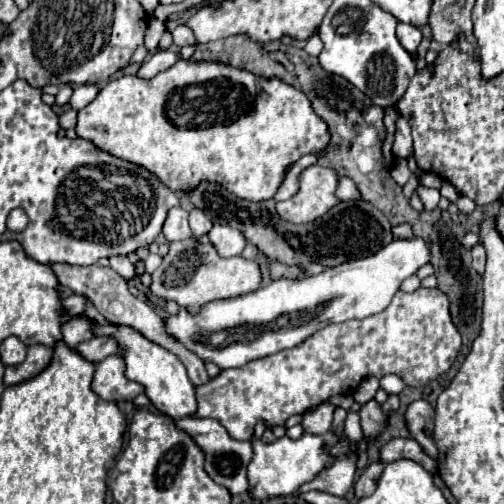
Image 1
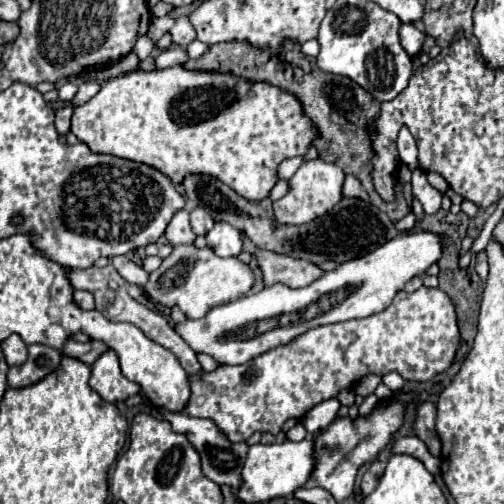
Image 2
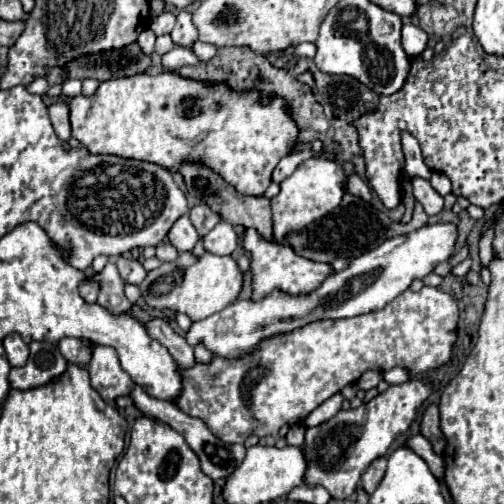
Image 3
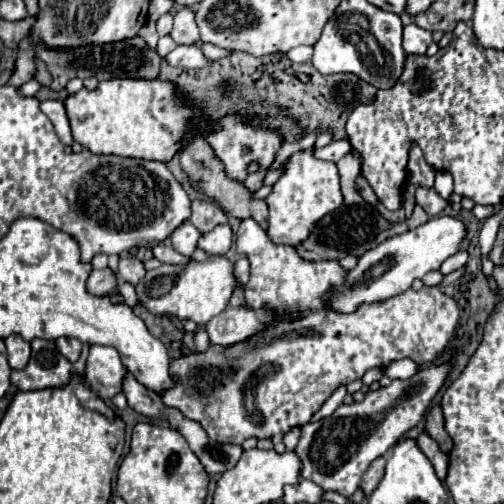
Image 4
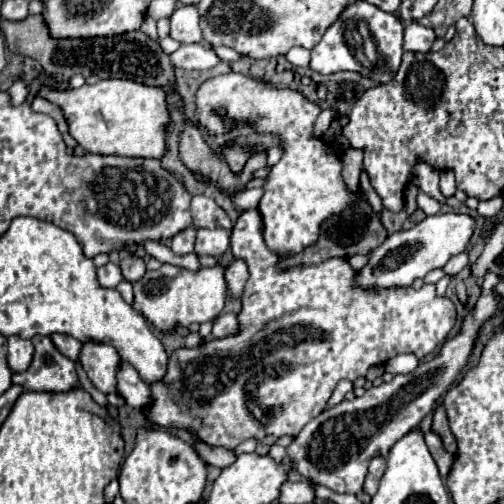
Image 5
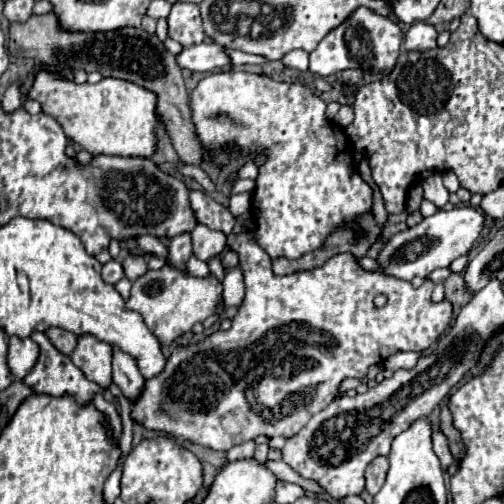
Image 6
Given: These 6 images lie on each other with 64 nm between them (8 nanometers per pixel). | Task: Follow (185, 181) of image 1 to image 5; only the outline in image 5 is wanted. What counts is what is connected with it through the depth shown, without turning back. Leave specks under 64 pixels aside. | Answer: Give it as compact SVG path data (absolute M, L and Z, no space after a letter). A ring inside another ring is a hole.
M100 80L98 84L90 86L84 84L82 88L50 88L46 84L40 86L38 92L40 98L56 104L66 118L68 132L70 136L90 154L114 154L114 156L140 156L140 158L162 158L166 152L166 140L164 140L164 128L170 120L166 100L164 100L164 90L162 88L148 88L144 84L132 82L132 80ZM226 148L224 150L224 154L226 154L226 160L228 160L228 166L230 166L230 170L232 172L240 172L242 168L244 168L244 164L246 164L246 160L250 158L250 154L248 154L248 150L244 150L244 148Z

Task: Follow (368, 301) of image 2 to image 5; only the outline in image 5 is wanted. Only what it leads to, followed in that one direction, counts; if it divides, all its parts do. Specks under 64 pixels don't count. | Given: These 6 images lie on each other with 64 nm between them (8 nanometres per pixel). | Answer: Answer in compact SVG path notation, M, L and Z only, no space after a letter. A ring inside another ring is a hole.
M448 212L448 214L426 216L414 228L390 234L384 240L384 244L380 244L370 254L368 266L364 266L356 274L356 280L364 288L370 288L370 286L378 286L378 288L410 286L416 278L424 278L434 268L444 268L452 256L464 252L466 246L470 244L474 228L476 228L476 218L472 218L470 214ZM222 314L214 320L214 328L212 328L212 336L214 338L224 338L230 334L236 334L238 330L238 320L236 314Z

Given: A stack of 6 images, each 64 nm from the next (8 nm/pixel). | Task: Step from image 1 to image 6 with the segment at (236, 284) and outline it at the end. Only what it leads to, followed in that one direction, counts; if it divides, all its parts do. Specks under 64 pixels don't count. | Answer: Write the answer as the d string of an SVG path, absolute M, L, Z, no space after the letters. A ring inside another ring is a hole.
M166 264L160 270L148 270L136 282L132 282L126 308L140 312L150 332L156 334L162 346L168 346L182 334L190 332L196 322L204 322L208 316L212 316L220 296L222 296L222 284L214 276L196 278L190 274L182 274L180 270L170 268Z

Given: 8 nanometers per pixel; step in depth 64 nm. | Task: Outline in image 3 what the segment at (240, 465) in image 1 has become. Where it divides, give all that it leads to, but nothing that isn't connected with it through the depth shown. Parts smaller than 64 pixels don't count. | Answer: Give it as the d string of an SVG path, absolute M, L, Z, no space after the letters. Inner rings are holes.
M132 386L130 398L132 398L132 402L136 404L136 408L138 408L142 414L152 416L152 418L156 418L156 420L160 420L160 422L172 426L176 432L180 432L180 434L186 438L188 446L190 446L190 448L196 452L196 456L200 458L202 472L204 472L206 476L210 476L212 480L226 478L226 476L228 476L228 474L230 474L230 472L244 460L244 456L246 456L246 448L244 448L242 444L224 444L222 440L214 438L212 432L206 428L206 424L204 424L200 418L192 418L192 416L184 414L176 404L166 402L166 400L156 400L154 396L148 396L140 386Z

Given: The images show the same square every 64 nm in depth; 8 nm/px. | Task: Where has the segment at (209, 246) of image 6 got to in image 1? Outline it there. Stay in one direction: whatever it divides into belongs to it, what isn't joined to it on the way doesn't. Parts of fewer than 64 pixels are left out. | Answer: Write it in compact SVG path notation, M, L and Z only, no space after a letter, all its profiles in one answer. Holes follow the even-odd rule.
M216 224L210 232L208 232L210 242L214 244L214 248L218 250L220 256L230 258L230 256L240 256L244 246L246 246L246 238L240 230L228 226L228 224Z

